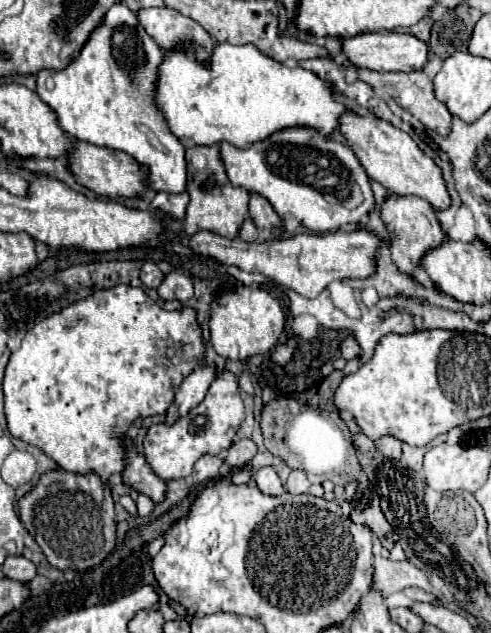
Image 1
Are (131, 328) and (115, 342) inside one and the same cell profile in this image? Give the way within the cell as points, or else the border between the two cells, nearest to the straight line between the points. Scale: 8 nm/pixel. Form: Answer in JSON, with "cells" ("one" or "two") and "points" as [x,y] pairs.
{"cells":"one","points":[[127,340]]}

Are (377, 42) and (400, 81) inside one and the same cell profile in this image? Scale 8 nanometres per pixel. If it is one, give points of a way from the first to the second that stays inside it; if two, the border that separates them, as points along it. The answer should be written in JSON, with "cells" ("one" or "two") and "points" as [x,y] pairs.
{"cells":"two","points":[[345,58],[349,59],[359,68],[368,68],[375,72],[409,73],[422,70]]}

